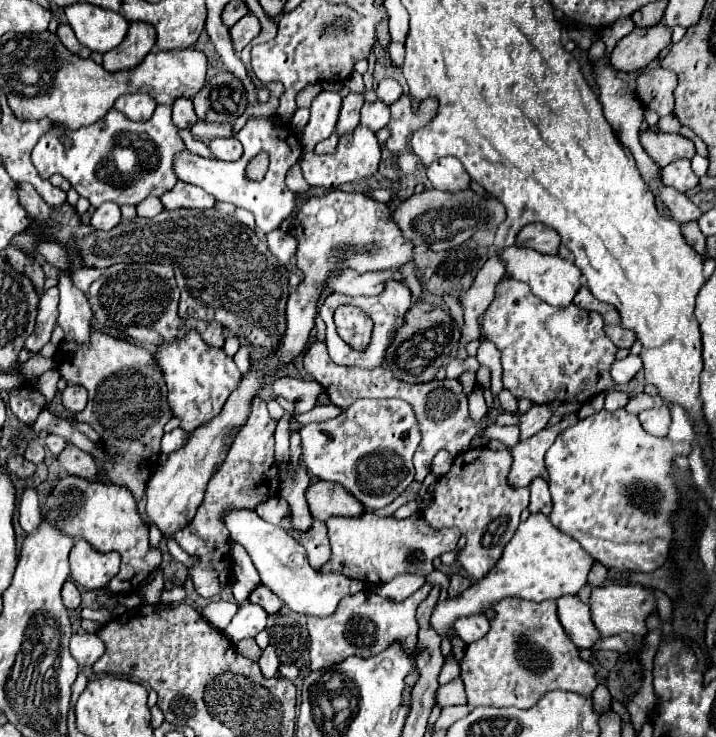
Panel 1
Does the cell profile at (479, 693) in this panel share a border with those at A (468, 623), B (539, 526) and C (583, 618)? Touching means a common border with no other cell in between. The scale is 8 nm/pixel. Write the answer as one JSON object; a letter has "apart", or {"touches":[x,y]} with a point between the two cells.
{"A":{"touches":[482,636]},"B":{"touches":[522,599]},"C":{"touches":[564,628]}}

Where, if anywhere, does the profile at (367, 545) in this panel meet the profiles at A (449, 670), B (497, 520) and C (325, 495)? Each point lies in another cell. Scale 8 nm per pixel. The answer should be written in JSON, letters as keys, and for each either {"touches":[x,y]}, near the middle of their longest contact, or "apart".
{"A":"apart","B":{"touches":[440,528]},"C":{"touches":[344,515]}}

